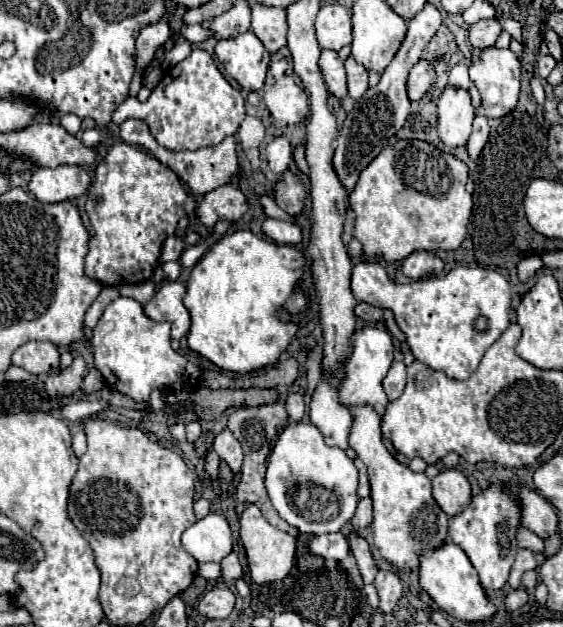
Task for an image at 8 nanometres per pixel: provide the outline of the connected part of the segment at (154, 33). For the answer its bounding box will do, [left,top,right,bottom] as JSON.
[130,18,170,96]

